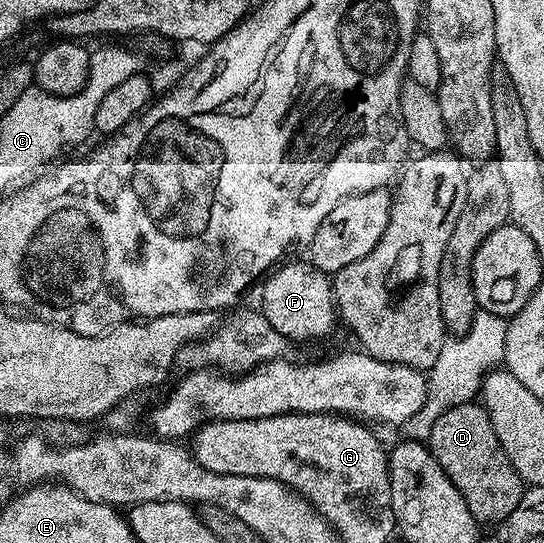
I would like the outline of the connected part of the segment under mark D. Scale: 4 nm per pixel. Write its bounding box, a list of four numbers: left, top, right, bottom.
[427,401,527,523]

